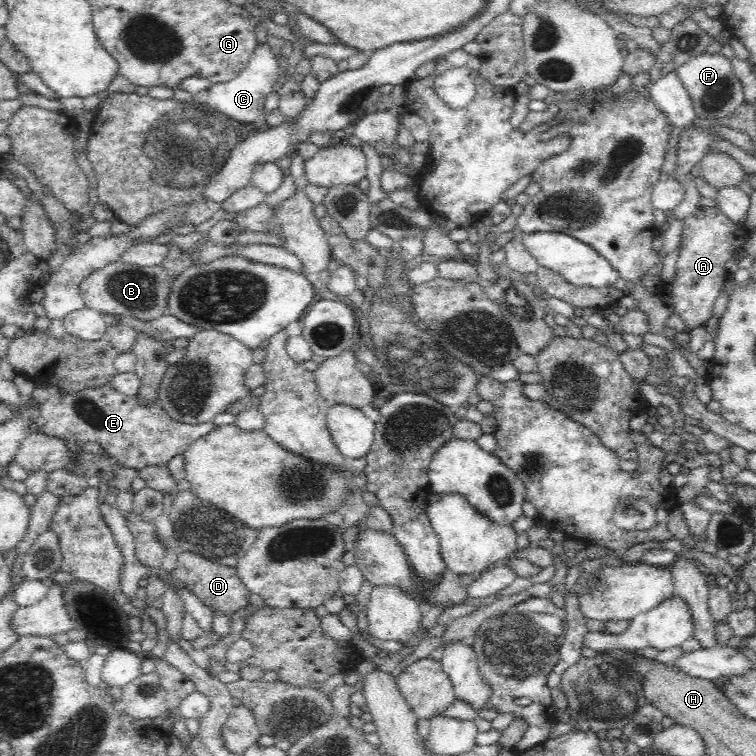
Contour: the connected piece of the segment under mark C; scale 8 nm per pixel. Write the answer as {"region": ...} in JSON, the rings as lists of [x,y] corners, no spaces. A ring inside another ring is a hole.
{"region":[[[267,45],[258,46],[254,56],[250,60],[245,72],[233,78],[230,82],[218,82],[213,84],[210,80],[198,77],[184,79],[178,86],[191,93],[195,100],[203,106],[213,109],[220,115],[224,115],[242,124],[254,123],[264,112],[266,97],[274,90],[274,84],[280,76],[280,64],[278,58]]]}

